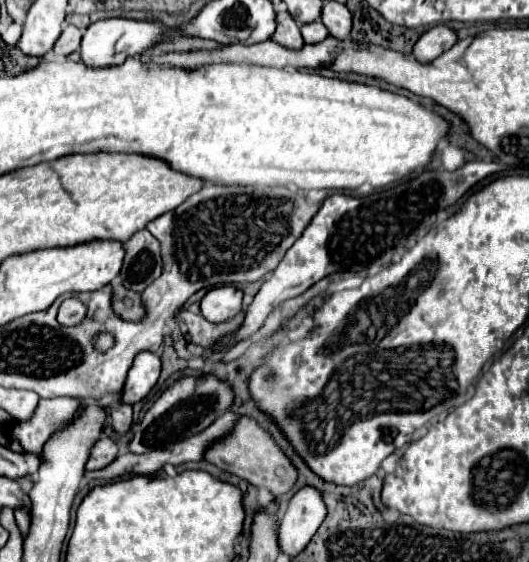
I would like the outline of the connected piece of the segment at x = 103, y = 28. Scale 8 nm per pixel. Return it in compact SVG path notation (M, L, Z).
M124 18L98 20L88 26L82 38L80 58L86 66L92 66L92 68L116 66L116 64L122 64L122 60L126 60L128 56L140 56L142 50L150 48L164 34L166 34L166 28L160 22L138 22L138 20L124 20Z

